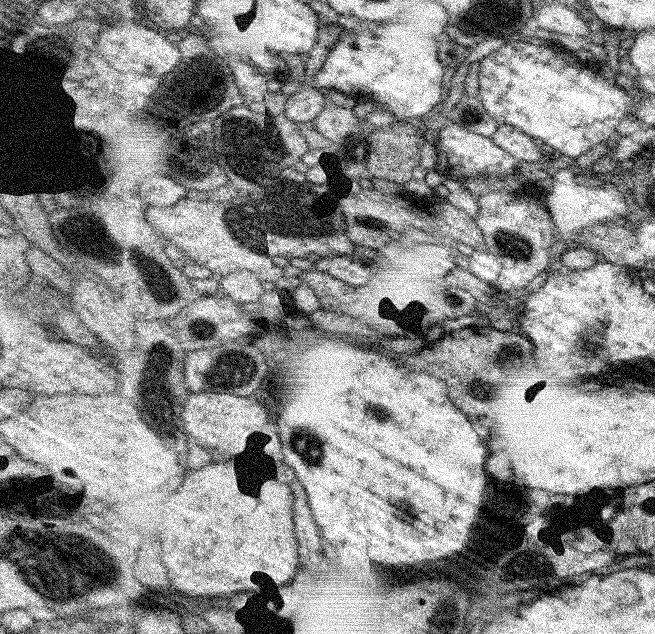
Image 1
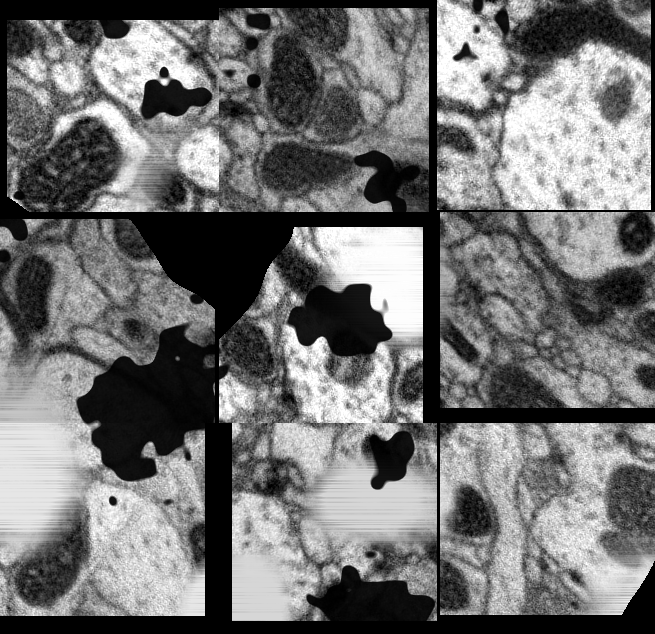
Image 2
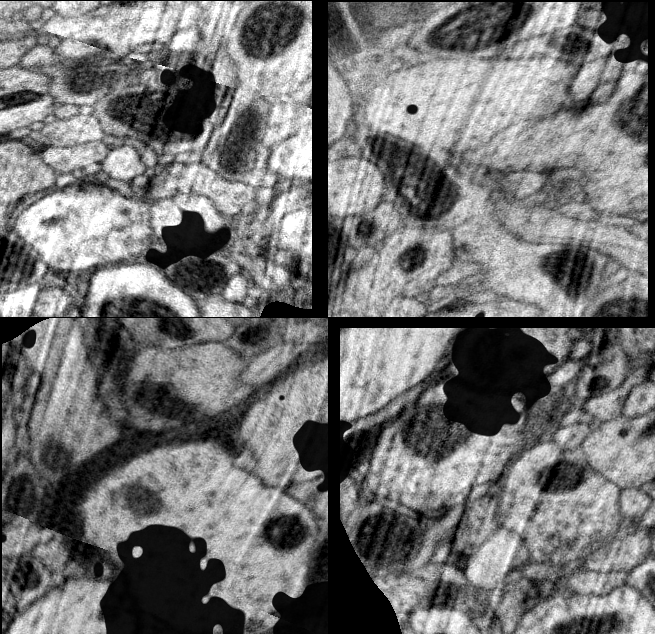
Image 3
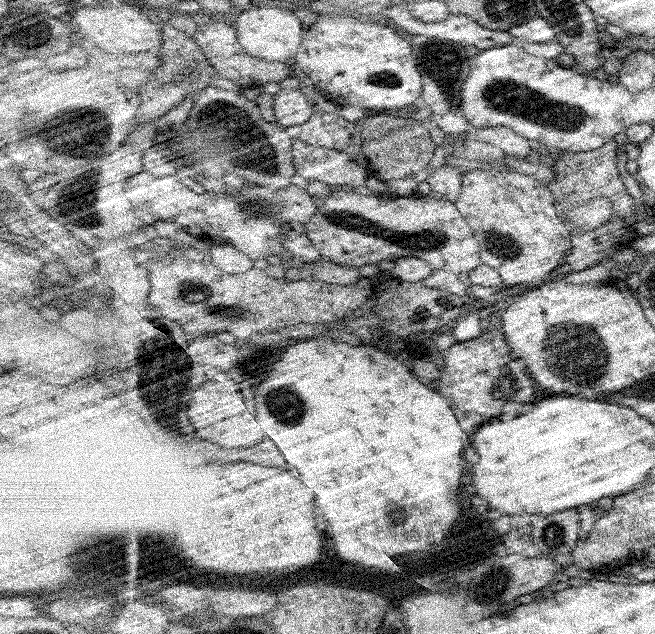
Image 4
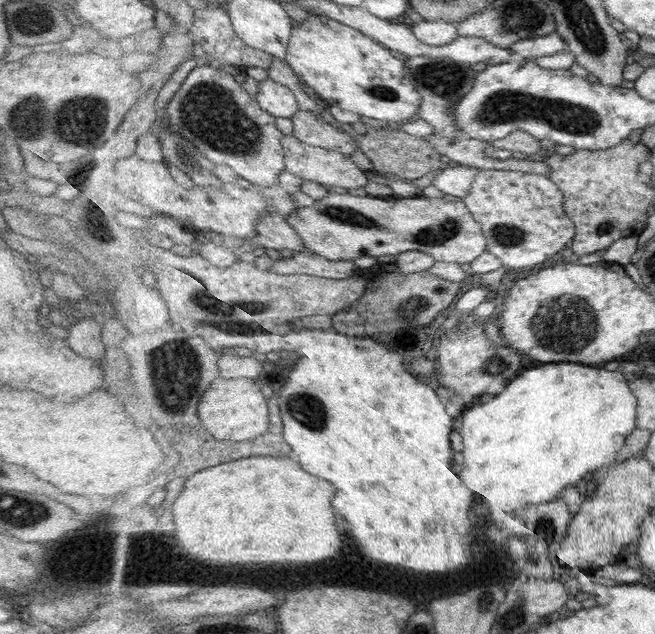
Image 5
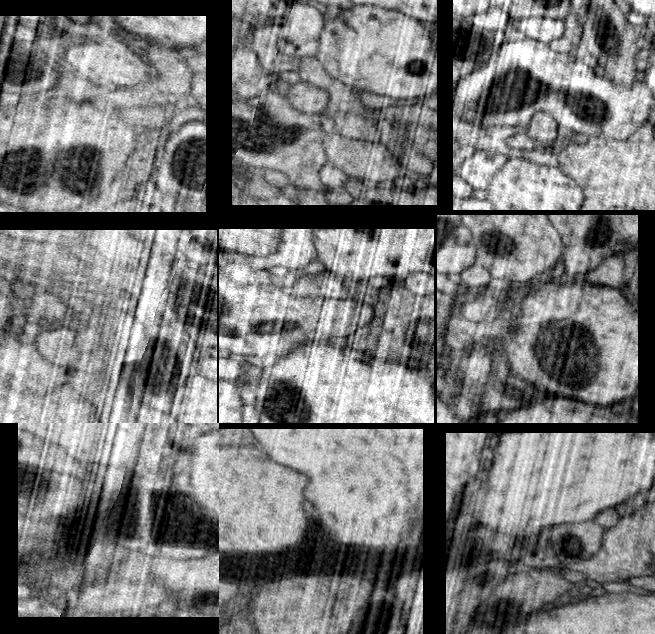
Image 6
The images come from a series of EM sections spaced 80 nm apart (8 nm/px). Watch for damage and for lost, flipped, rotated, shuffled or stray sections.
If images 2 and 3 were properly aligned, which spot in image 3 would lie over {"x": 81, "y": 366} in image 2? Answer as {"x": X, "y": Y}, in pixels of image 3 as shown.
{"x": 268, "y": 399}

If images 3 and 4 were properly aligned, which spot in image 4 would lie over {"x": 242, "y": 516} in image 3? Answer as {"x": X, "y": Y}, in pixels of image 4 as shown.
{"x": 318, "y": 450}

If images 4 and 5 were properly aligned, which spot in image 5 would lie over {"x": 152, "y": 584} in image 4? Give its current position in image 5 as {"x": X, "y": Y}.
{"x": 140, "y": 586}

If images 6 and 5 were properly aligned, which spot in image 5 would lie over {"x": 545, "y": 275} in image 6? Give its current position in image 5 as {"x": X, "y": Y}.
{"x": 550, "y": 259}

